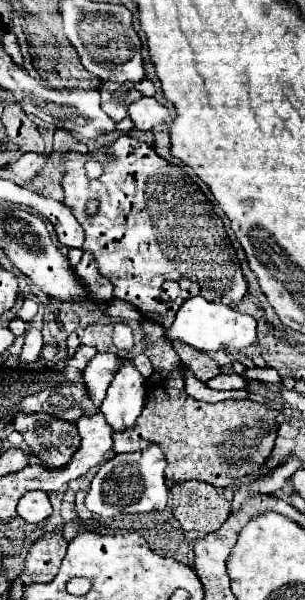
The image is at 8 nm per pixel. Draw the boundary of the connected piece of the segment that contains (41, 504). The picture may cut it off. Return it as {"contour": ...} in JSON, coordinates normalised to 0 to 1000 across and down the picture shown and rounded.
{"contour":[[[98,818],[59,838],[59,858],[85,872],[131,872],[170,858],[164,832],[144,818]]]}

